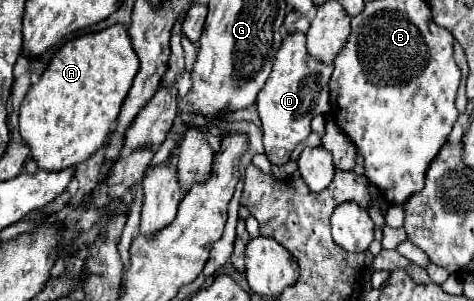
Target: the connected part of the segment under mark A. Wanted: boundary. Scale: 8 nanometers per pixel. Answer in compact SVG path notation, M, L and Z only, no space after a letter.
M115 24L107 30L85 34L69 40L49 62L41 80L33 84L21 104L19 112L19 130L21 138L27 142L33 160L43 170L63 170L73 164L85 162L99 148L107 144L109 134L117 126L117 116L127 98L133 78L139 70L139 60L133 52L129 32L123 24Z

